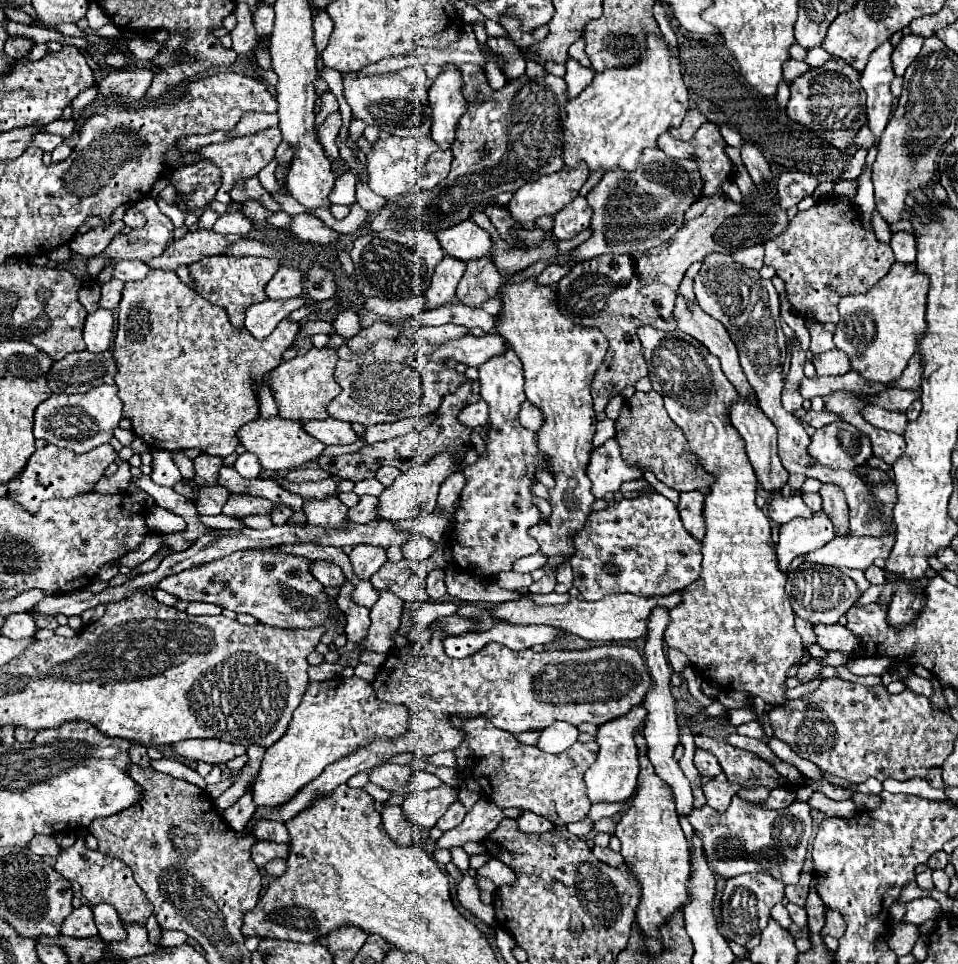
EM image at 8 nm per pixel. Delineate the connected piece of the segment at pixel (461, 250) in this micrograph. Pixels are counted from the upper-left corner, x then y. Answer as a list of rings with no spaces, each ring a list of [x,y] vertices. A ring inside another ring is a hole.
[[[470,219],[452,225],[450,229],[438,231],[436,237],[446,255],[452,255],[464,263],[472,259],[480,259],[492,249],[490,235]]]

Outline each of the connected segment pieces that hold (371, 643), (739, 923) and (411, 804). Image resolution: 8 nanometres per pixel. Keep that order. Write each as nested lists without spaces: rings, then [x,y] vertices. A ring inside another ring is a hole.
[[[392,591],[380,593],[378,603],[370,609],[372,625],[368,629],[368,637],[364,639],[364,647],[368,651],[388,653],[394,647],[392,633],[400,625],[402,611],[404,611],[404,601],[396,597],[396,593]]]
[[[744,873],[738,877],[732,877],[726,881],[722,897],[720,897],[720,909],[718,909],[718,931],[722,931],[724,937],[746,945],[750,937],[758,935],[770,919],[770,909],[784,897],[784,887],[780,881],[774,881],[774,877],[768,877],[766,873]]]
[[[440,785],[424,793],[410,793],[402,803],[402,813],[412,825],[430,829],[454,801],[458,801],[458,791],[454,787]]]

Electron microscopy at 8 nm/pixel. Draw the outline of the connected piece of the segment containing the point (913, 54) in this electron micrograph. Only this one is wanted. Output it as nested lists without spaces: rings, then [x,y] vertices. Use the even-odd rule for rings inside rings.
[[[904,35],[902,41],[898,43],[898,47],[892,53],[892,63],[894,63],[894,71],[896,75],[904,75],[906,67],[918,57],[920,49],[922,49],[922,37],[918,35]]]

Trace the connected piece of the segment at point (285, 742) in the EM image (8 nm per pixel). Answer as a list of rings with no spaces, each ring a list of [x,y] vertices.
[[[334,677],[334,679],[328,679],[328,681],[308,683],[306,693],[302,695],[300,705],[296,707],[286,733],[282,735],[280,741],[276,741],[264,753],[260,773],[258,773],[254,787],[252,787],[254,803],[258,807],[270,807],[270,809],[286,805],[302,787],[306,787],[312,779],[316,779],[324,771],[326,765],[330,765],[332,761],[354,751],[354,747],[362,747],[362,745],[370,743],[374,737],[396,737],[396,735],[406,733],[408,723],[410,723],[410,715],[406,713],[406,707],[392,707],[392,705],[386,705],[386,703],[380,703],[374,697],[372,685],[364,679]]]

